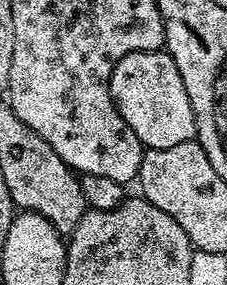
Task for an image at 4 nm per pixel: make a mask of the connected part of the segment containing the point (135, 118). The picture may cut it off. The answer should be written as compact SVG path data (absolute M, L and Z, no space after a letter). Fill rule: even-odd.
M165 50L137 51L128 53L128 57L120 57L116 69L112 69L110 92L120 117L124 117L128 129L136 133L143 148L152 151L172 149L172 145L195 138L196 121L192 101L188 101L188 89L184 89L176 61L172 61Z

